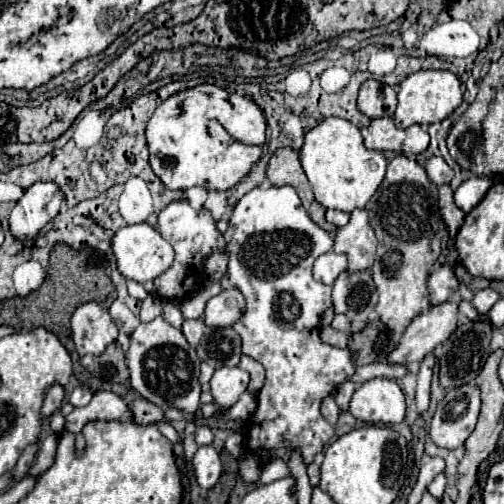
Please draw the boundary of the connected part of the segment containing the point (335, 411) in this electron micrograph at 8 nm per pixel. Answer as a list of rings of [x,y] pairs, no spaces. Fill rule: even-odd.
[[[330,395],[322,401],[321,414],[330,424],[336,422],[339,416],[339,408],[335,402],[334,396]]]

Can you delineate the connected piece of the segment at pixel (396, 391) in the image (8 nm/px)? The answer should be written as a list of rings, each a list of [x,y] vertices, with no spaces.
[[[372,378],[354,392],[350,414],[362,422],[398,424],[406,414],[404,394],[396,380]]]

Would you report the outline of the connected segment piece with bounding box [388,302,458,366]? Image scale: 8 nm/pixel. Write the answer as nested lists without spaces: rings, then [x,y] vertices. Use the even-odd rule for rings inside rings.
[[[444,302],[418,314],[404,330],[398,346],[390,352],[388,364],[408,366],[420,362],[438,344],[446,342],[456,330],[458,308],[456,302]]]

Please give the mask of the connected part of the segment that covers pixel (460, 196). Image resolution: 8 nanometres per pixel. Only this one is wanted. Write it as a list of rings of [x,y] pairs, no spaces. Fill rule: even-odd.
[[[488,176],[468,178],[454,190],[454,204],[464,212],[470,212],[482,200],[482,196],[488,192],[490,186],[492,186],[492,178]]]

